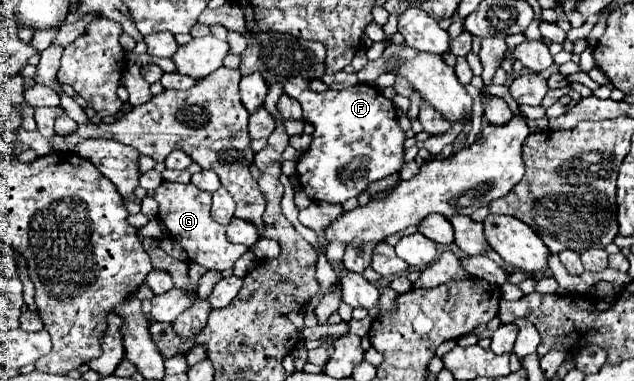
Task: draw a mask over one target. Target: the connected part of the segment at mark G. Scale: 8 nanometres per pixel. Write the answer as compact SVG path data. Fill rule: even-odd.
M162 182L154 190L154 200L160 206L160 222L168 228L170 238L174 238L190 256L192 262L208 268L208 270L226 270L232 268L234 262L248 252L246 246L242 244L232 244L226 236L226 228L220 226L212 216L210 216L210 200L212 194L198 190L192 182L190 184L174 184L174 182Z

